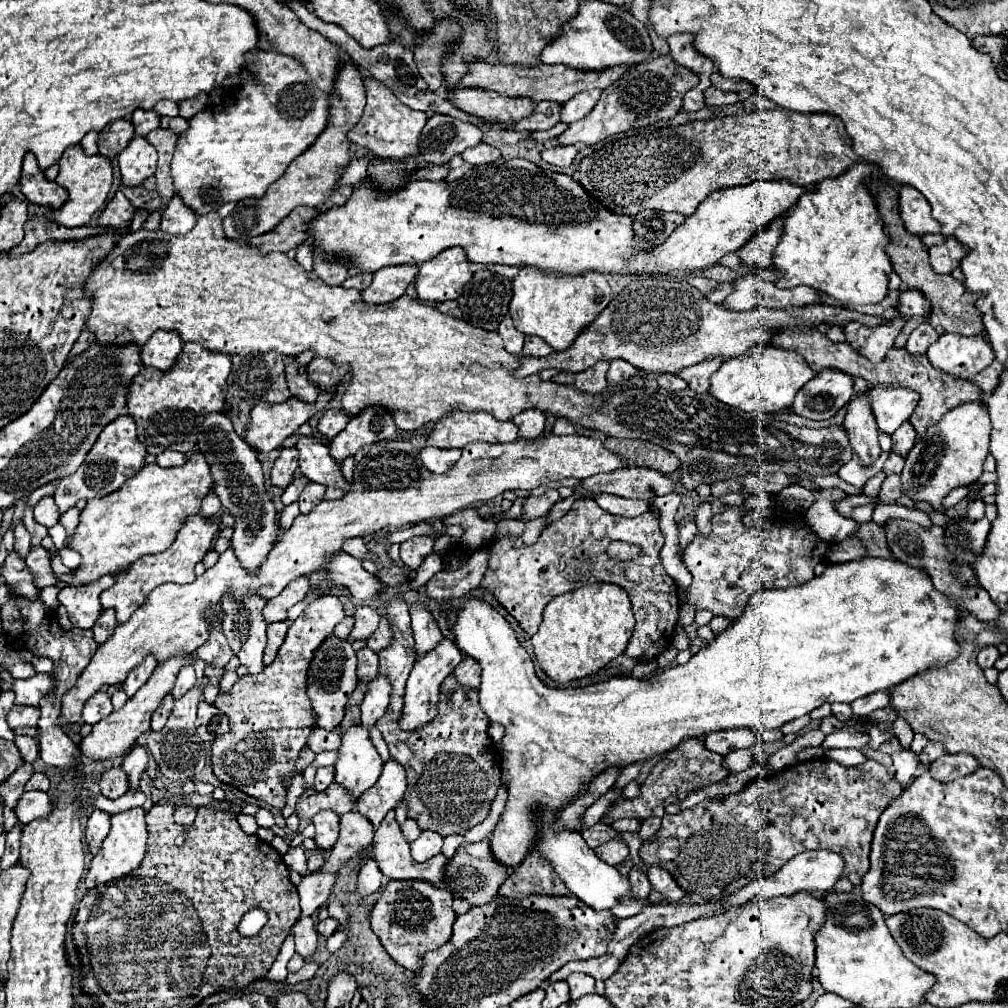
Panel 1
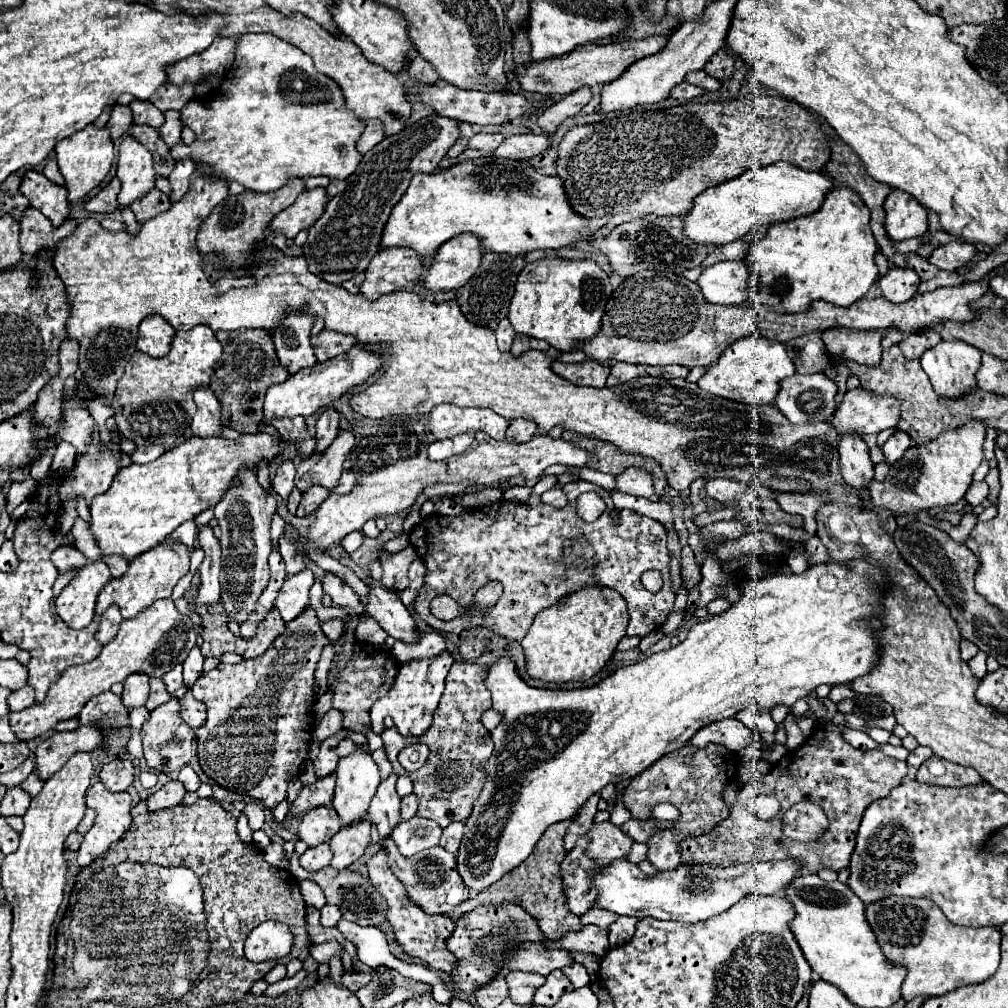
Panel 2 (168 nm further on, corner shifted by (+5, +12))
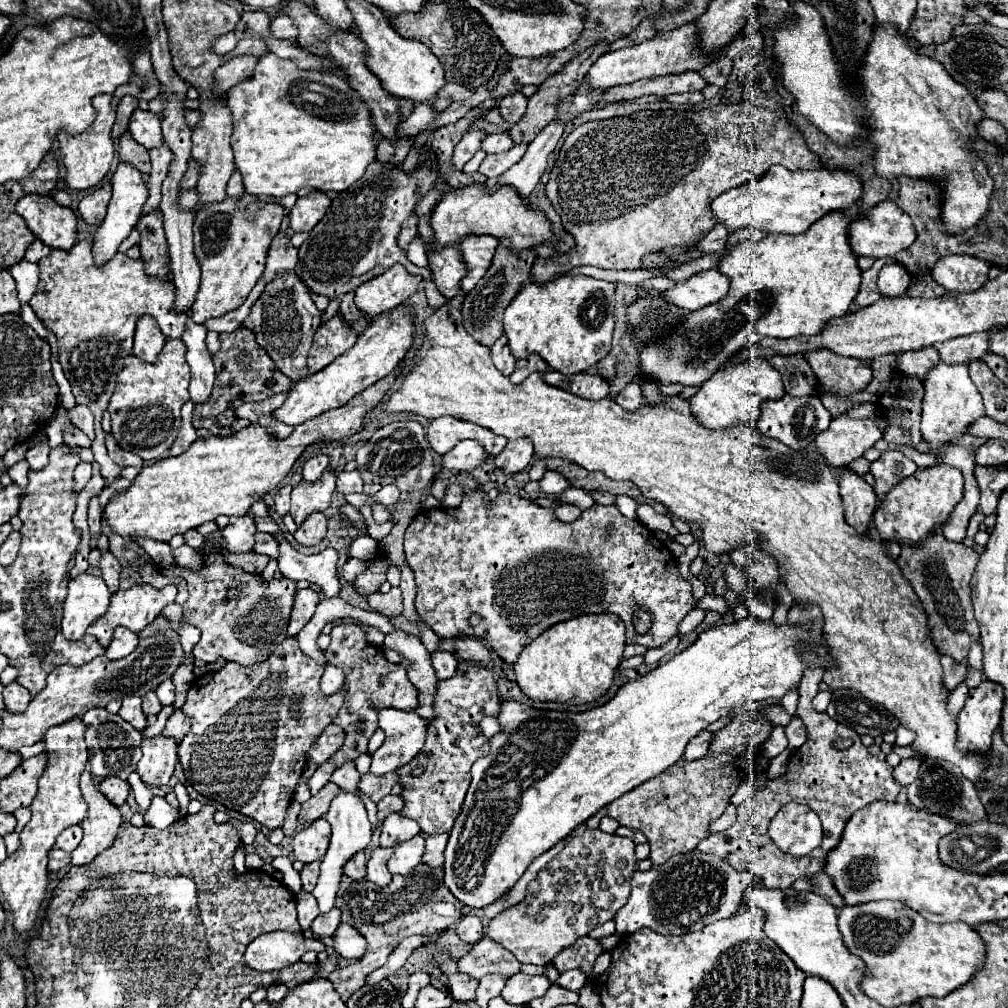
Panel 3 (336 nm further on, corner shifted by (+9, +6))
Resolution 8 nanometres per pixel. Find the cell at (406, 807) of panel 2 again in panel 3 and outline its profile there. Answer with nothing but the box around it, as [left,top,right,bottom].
[376,794,404,822]

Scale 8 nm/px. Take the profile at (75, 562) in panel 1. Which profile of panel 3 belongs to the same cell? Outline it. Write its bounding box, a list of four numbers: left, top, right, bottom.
[62,574,110,640]

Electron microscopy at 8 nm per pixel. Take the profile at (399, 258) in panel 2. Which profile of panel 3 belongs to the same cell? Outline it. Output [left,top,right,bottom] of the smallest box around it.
[354,264,420,318]

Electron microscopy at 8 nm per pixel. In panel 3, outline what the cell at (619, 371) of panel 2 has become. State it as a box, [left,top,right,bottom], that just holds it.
[616,382,644,412]

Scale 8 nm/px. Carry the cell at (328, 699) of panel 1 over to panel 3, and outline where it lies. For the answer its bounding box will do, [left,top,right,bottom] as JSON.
[308,724,344,764]

